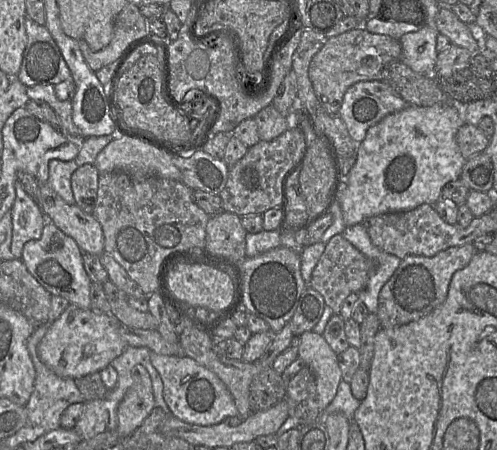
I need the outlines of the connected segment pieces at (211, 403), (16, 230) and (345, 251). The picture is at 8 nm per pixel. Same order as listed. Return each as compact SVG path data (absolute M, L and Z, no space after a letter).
M151 351L150 360L162 379L164 400L179 420L209 426L239 415L233 396L223 381L194 359L188 356L165 356Z
M19 180L15 183L16 197L11 209L12 241L14 259L21 259L24 245L30 240L41 238L46 224L46 215L29 196Z
M342 234L333 236L326 244L325 250L315 266L310 287L319 292L334 314L339 314L342 303L352 293L363 290L373 274L373 261L357 250Z

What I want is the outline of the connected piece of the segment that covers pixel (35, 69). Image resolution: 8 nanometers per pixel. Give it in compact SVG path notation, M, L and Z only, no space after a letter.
M27 14L25 19L27 33L27 45L23 54L22 64L17 78L26 87L37 84L59 84L61 82L72 82L71 71L55 40L45 25L39 25Z

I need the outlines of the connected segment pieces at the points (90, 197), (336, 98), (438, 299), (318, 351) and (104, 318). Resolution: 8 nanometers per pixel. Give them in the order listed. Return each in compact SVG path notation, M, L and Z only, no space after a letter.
M94 164L79 166L72 174L71 185L76 204L92 214L98 195L100 172Z
M363 25L328 38L312 58L308 69L320 105L330 115L338 115L344 94L350 86L359 81L386 81L389 67L401 60L401 54L399 40L388 35L370 33Z
M472 243L449 247L432 257L409 255L401 260L391 278L382 287L377 316L380 328L393 328L415 321L438 307L446 299L453 274L464 268L478 252Z
M313 330L304 332L299 337L298 357L315 376L318 407L322 411L335 397L342 380L338 354L331 349L323 335Z
M69 304L60 317L49 325L46 334L37 346L40 360L56 375L76 379L100 372L121 355L127 343L120 334L122 326L112 314L97 313Z

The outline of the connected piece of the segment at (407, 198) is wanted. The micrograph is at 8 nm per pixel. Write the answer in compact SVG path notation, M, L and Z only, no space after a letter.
M435 104L427 107L408 105L371 126L365 139L358 144L355 164L346 177L341 176L335 191L334 202L337 200L340 204L345 225L363 224L370 217L412 210L422 204L434 205L441 199L443 187L460 178L466 162L456 142L456 133L462 125L461 109L457 104Z

